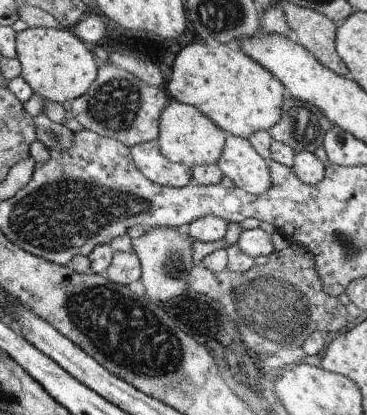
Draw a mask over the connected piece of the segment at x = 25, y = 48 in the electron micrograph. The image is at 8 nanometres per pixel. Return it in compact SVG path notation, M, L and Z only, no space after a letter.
M28 28L16 35L21 77L40 97L63 104L84 96L96 81L96 61L90 49L66 28Z

